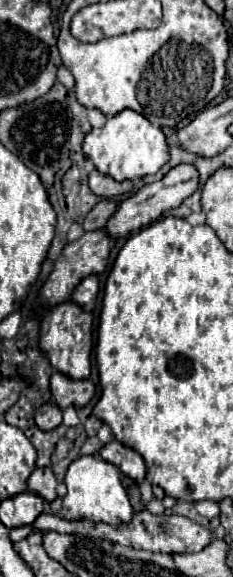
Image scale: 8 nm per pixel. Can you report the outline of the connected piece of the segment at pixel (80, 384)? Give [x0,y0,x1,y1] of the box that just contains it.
[51,372,95,408]

